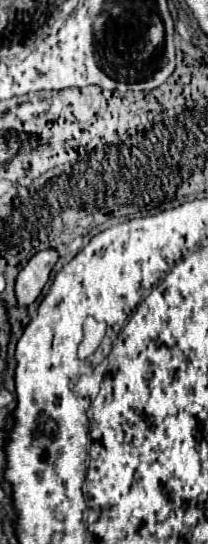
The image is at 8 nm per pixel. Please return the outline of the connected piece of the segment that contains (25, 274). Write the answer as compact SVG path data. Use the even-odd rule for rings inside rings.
M50 247L36 253L28 261L28 265L20 271L16 279L16 297L20 305L30 305L36 301L36 297L42 293L44 285L48 283L50 271L58 263L58 259L60 259L60 253L54 247Z

